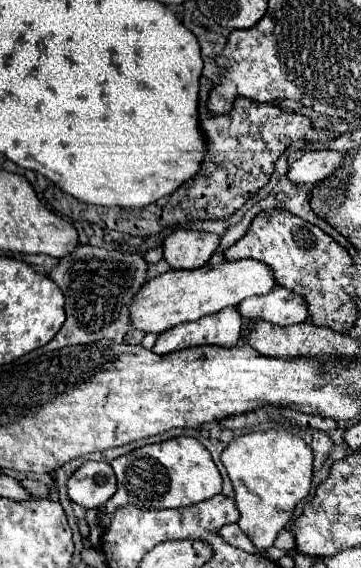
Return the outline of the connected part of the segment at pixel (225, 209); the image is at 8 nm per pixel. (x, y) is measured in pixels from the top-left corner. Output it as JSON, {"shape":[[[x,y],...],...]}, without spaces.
{"shape":[[[237,97],[233,101],[233,107],[229,113],[225,115],[209,115],[209,109],[207,107],[199,107],[203,109],[203,117],[201,117],[201,127],[207,135],[207,141],[209,141],[209,151],[207,151],[207,159],[203,161],[203,167],[199,171],[199,175],[195,175],[191,181],[187,181],[185,185],[181,185],[173,195],[169,197],[163,197],[147,207],[141,207],[141,209],[123,209],[123,207],[99,207],[99,205],[83,205],[83,203],[77,203],[73,201],[71,197],[63,197],[61,199],[61,189],[59,187],[49,187],[45,191],[45,199],[47,203],[67,215],[67,217],[73,217],[73,211],[77,211],[79,219],[83,221],[89,221],[89,223],[95,223],[95,225],[101,225],[105,229],[113,229],[113,231],[119,231],[119,233],[127,233],[127,235],[133,235],[133,237],[151,237],[159,231],[163,231],[165,227],[171,227],[171,225],[185,225],[189,221],[205,221],[205,219],[227,219],[231,217],[247,199],[251,199],[259,189],[263,189],[269,179],[271,179],[271,173],[275,169],[275,161],[283,155],[285,149],[289,149],[289,145],[297,139],[303,139],[307,143],[325,143],[325,141],[333,141],[339,137],[339,133],[335,131],[317,131],[313,129],[311,125],[311,119],[305,117],[305,115],[299,115],[299,113],[287,113],[271,103],[255,103],[247,97]]]}

